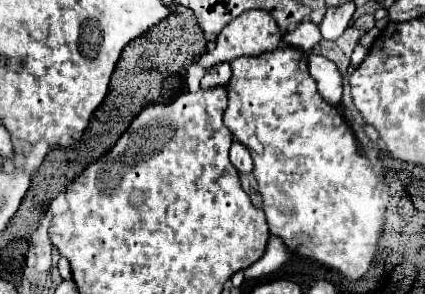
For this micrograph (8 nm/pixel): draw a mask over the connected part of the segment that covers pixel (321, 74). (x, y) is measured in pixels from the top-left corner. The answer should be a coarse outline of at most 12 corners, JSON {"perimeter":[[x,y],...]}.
{"perimeter":[[308,55],[310,75],[320,95],[338,105],[342,75],[322,55]]}

